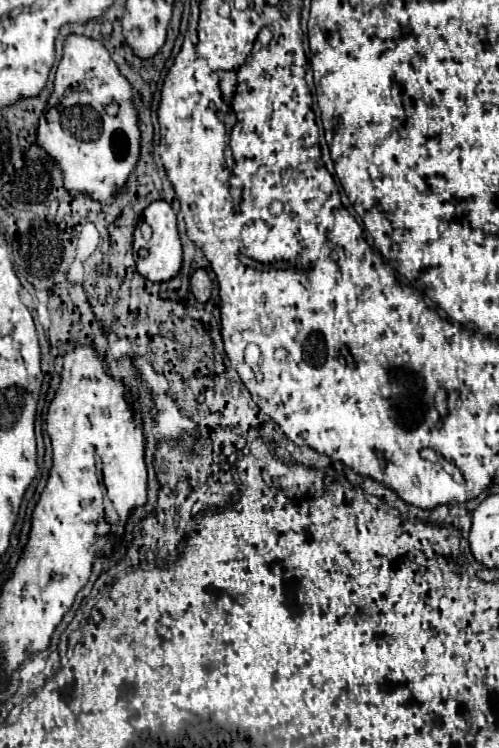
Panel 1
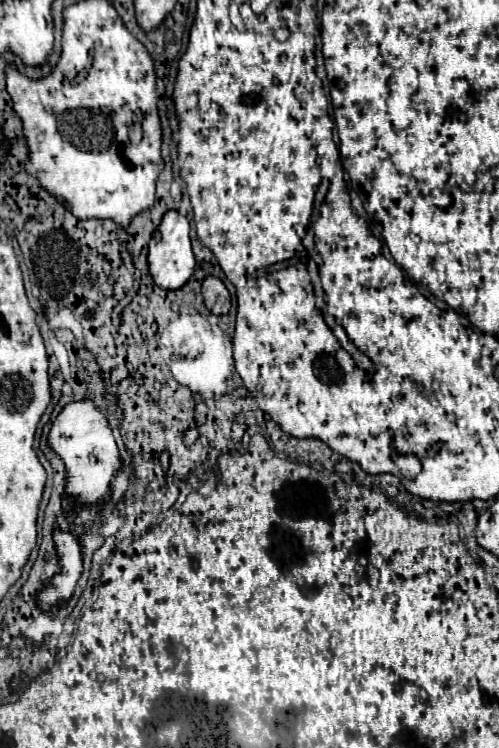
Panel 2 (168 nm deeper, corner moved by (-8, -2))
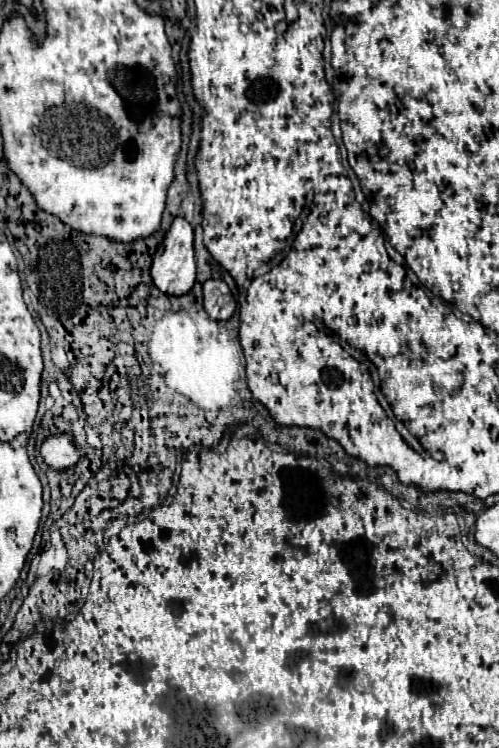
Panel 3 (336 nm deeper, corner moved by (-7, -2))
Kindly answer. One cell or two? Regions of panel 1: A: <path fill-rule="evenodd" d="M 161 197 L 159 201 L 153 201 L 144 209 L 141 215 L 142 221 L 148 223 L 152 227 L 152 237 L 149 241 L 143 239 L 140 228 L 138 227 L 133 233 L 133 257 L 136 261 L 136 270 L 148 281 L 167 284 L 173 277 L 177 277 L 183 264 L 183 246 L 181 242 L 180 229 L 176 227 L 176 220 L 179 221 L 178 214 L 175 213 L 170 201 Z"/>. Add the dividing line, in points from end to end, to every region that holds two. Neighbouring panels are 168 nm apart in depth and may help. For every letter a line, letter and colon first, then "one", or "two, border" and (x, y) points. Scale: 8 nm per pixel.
A: one

